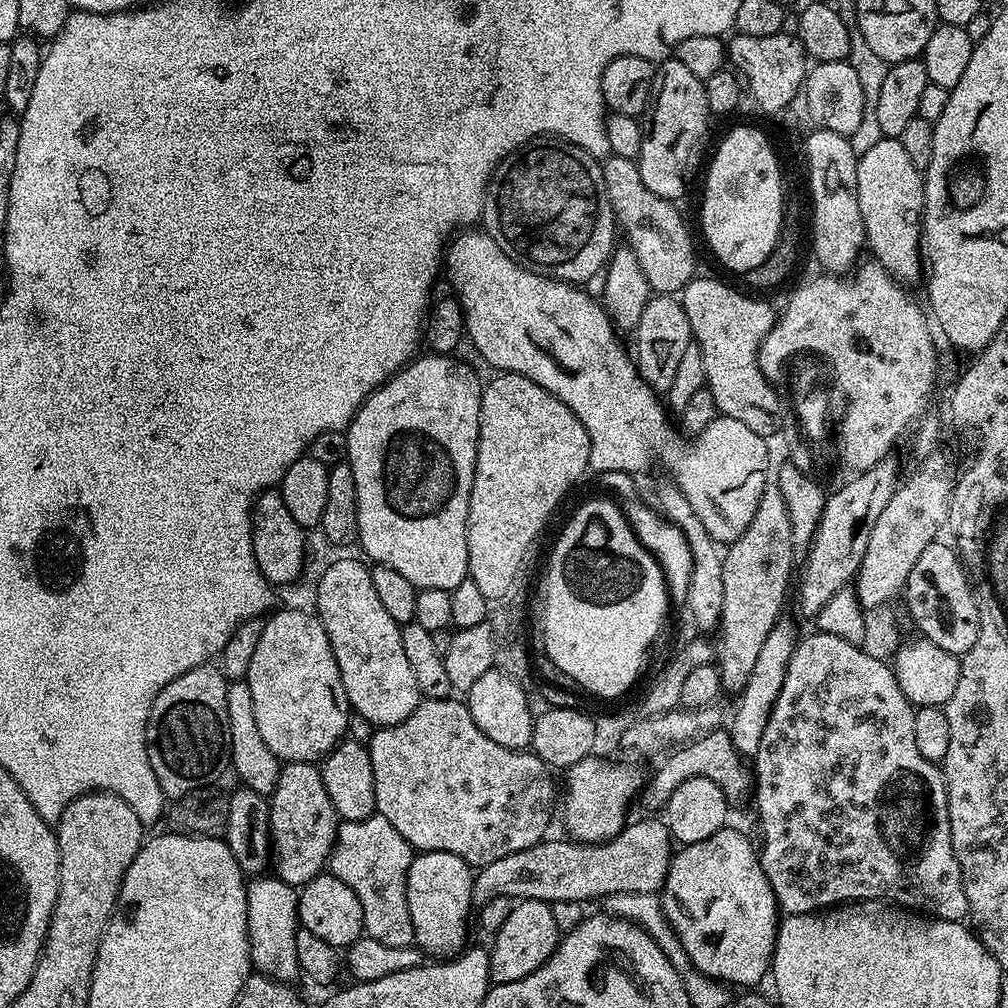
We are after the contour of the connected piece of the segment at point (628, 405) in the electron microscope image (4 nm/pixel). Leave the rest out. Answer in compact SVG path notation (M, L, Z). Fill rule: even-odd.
M464 230L461 231L459 234L453 235L451 237L450 243L447 245L446 248L446 276L448 272L448 280L452 283L452 288L454 291L455 299L460 301L460 309L464 312L464 330L467 336L467 339L470 341L472 339L472 344L474 347L480 351L480 356L482 359L485 360L486 363L489 364L490 367L496 368L492 370L499 370L500 372L513 372L514 374L522 374L526 378L530 378L530 382L538 382L538 386L542 386L542 390L546 390L550 394L554 394L554 398L558 398L558 402L562 402L566 405L566 407L571 410L574 415L578 418L578 422L582 422L582 426L586 430L586 434L590 438L590 458L588 459L588 466L589 469L594 473L595 471L597 474L603 474L606 472L627 472L629 474L637 474L636 472L644 472L647 470L648 467L651 466L652 463L661 464L662 467L665 468L666 471L669 472L669 477L674 478L674 482L678 487L682 490L682 494L686 497L687 501L690 502L691 508L694 510L694 514L698 514L698 518L702 521L702 526L706 526L707 532L710 534L710 538L714 538L716 540L717 545L720 546L727 546L732 543L733 540L739 538L740 535L744 533L746 530L746 526L750 526L750 518L754 518L754 510L758 510L758 498L762 498L762 494L764 493L765 488L769 487L770 480L768 480L768 444L769 441L765 439L763 436L759 436L758 434L754 434L754 430L750 430L747 426L742 426L742 422L738 422L734 418L730 418L729 416L721 416L717 415L716 420L714 422L710 422L710 426L706 426L706 430L702 430L702 434L698 437L695 437L691 442L689 442L677 429L674 427L672 429L672 424L668 421L668 416L670 417L669 409L666 407L665 401L661 399L658 393L649 386L640 376L640 372L636 369L633 357L630 355L629 349L628 352L626 349L623 348L622 345L616 341L616 335L618 335L617 329L614 327L611 320L608 319L608 314L604 310L603 303L599 299L596 300L592 296L587 296L584 293L585 289L583 287L568 284L564 280L556 280L552 276L545 276L542 272L533 272L530 268L525 268L524 265L519 264L518 262L514 262L505 254L502 250L502 246L498 246L498 242L494 242L494 238L490 238L488 233L483 230L477 230L477 232L472 232L476 230Z

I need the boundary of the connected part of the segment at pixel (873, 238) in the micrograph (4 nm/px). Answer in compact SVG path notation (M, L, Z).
M880 138L877 144L859 153L858 166L858 210L862 210L862 222L866 226L867 247L872 248L875 263L887 268L896 280L921 279L922 257L920 254L920 229L924 218L924 177L921 169L910 162L906 150L902 150L899 139Z

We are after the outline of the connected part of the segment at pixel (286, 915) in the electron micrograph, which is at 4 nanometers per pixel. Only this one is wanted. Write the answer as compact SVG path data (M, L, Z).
M261 874L247 881L246 906L248 907L248 941L252 951L252 967L259 975L270 976L274 980L295 981L300 967L298 966L298 950L296 949L296 929L298 917L296 907L300 901L297 889L287 884L275 874Z

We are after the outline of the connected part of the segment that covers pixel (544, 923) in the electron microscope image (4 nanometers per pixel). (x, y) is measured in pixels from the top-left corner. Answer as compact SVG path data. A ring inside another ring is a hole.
M522 900L513 903L510 918L502 922L502 926L491 937L490 978L492 984L518 982L518 978L526 978L526 974L534 974L538 966L542 966L554 954L560 945L562 928L556 921L553 905L547 900Z

